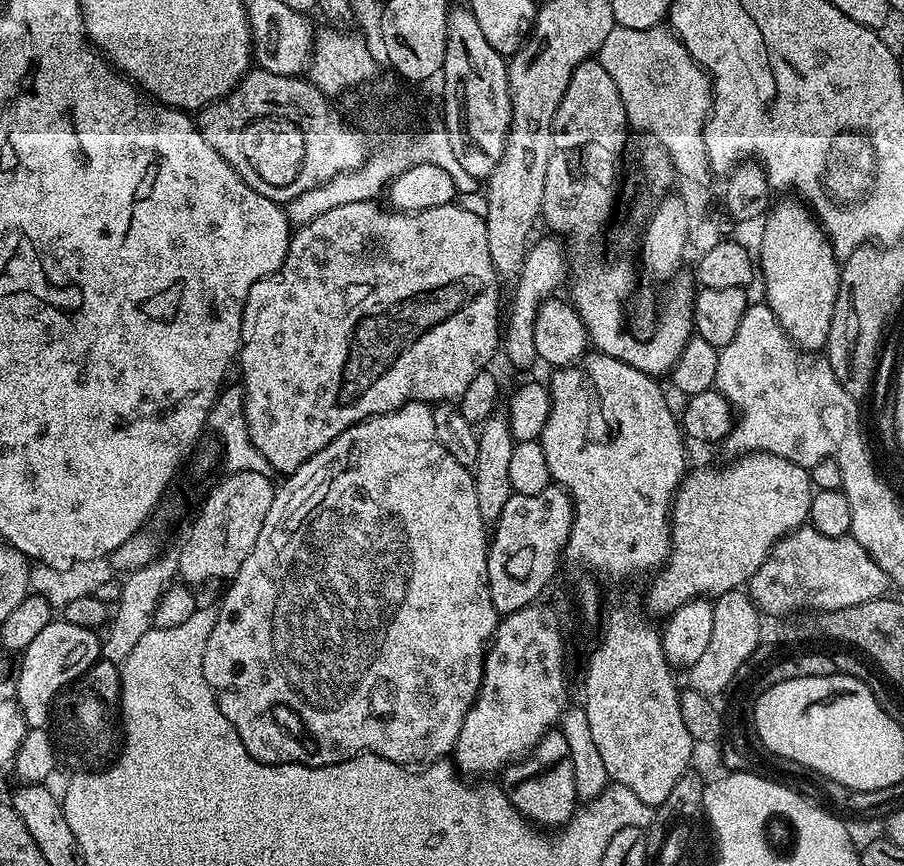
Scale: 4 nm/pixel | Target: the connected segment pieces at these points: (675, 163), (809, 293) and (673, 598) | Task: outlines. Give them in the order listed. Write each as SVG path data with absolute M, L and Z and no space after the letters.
M617 25L602 42L597 59L613 79L622 97L629 125L648 134L667 154L676 176L686 176L700 184L711 184L712 172L706 158L704 140L705 122L712 108L712 84L708 73L689 54L671 29L656 25L646 30L633 30Z
M788 199L792 200L773 203L763 217L758 272L764 275L763 299L768 308L774 310L784 333L797 348L816 354L828 343L842 266L832 253L832 243L811 211L799 199Z
M746 452L743 456L729 459L729 464L724 464L721 468L696 468L687 473L684 479L680 481L680 488L676 491L676 499L672 501L672 548L668 551L668 559L664 561L662 567L651 577L652 585L648 588L648 608L647 611L653 617L667 618L672 615L674 610L678 610L678 606L682 606L691 600L699 600L701 598L717 598L726 591L734 591L743 589L748 581L752 579L752 575L758 570L758 566L762 566L762 562L766 562L766 558L770 555L772 548L784 536L788 536L806 524L808 519L808 511L810 510L810 502L812 501L812 473L804 464L795 464L786 458L778 458L769 452Z

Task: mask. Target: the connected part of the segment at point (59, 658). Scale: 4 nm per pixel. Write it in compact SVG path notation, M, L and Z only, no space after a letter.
M56 618L46 626L46 630L36 635L30 646L26 646L19 657L20 673L16 676L14 699L29 729L43 728L48 724L47 720L53 715L53 700L90 671L101 657L101 641L93 629L74 626L62 618Z

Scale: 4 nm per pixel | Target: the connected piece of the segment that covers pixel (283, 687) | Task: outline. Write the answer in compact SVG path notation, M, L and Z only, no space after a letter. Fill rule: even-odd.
M404 404L400 408L395 408L393 412L386 414L378 414L372 416L368 420L358 422L354 426L350 426L342 434L338 434L338 438L334 438L334 442L330 442L322 450L318 450L318 454L311 456L308 461L302 466L298 466L298 470L291 473L287 477L288 480L284 485L275 489L272 501L270 502L270 510L266 513L266 522L262 526L262 534L258 534L258 542L254 542L254 550L250 550L250 554L246 558L246 562L242 562L242 566L238 570L238 574L233 576L230 583L227 585L228 593L224 596L224 601L218 604L216 613L218 614L218 622L214 622L214 630L210 633L210 642L206 642L206 654L202 658L202 670L206 682L211 686L212 692L216 695L218 706L222 710L222 714L226 714L226 718L230 718L230 726L234 726L234 730L238 730L238 738L242 738L242 746L246 746L248 753L255 758L258 762L263 764L305 764L311 768L321 768L322 766L330 766L338 762L346 762L355 756L362 756L371 754L373 756L381 756L395 764L403 764L405 766L427 766L436 763L437 760L445 759L455 749L456 739L462 730L462 722L466 718L466 714L470 710L470 706L476 700L476 695L480 689L482 682L482 674L484 673L484 658L488 650L488 645L494 633L496 633L496 625L498 623L498 613L494 602L490 598L490 586L488 585L488 545L490 543L490 532L486 527L486 522L482 518L482 513L478 511L478 494L474 490L474 478L472 477L470 468L454 460L453 455L449 453L442 446L438 440L435 430L438 427L438 421L431 407L426 404ZM340 458L348 458L348 462L352 464L356 460L358 466L368 464L368 468L372 468L372 464L368 460L374 460L374 470L378 470L378 494L374 494L372 498L380 504L380 512L370 512L370 514L348 514L348 538L338 538L338 556L300 556L300 564L282 564L282 560L290 560L288 556L292 552L286 552L282 546L286 534L284 530L292 524L296 524L298 516L304 512L304 508L310 506L312 502L312 482L320 482L320 476L324 478L332 478L332 466L338 468L338 460Z

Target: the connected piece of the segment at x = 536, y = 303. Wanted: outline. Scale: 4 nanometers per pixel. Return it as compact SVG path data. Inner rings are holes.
M552 234L545 235L545 240L540 240L536 245L524 253L524 262L520 275L515 277L516 290L512 296L512 313L507 313L506 327L502 332L502 352L508 355L508 360L516 368L532 368L538 364L538 357L534 350L534 322L545 300L555 297L556 292L565 284L570 276L568 260L564 257L564 248L559 244L557 237Z

